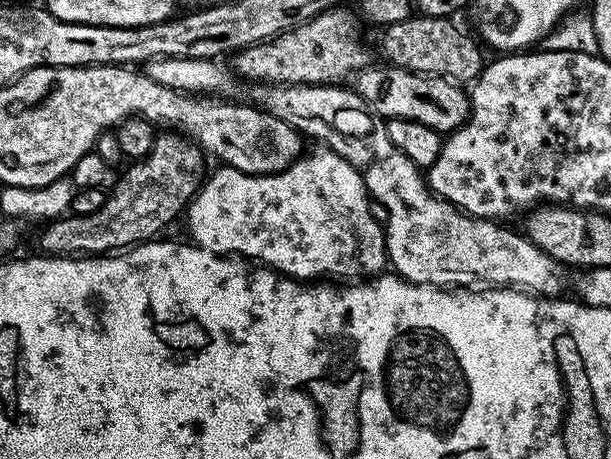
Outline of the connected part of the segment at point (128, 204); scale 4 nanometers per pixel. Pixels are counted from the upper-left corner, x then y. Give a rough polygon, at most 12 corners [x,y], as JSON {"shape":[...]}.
{"shape":[[175,132],[90,216],[40,234],[48,256],[108,256],[185,213],[205,155]]}

